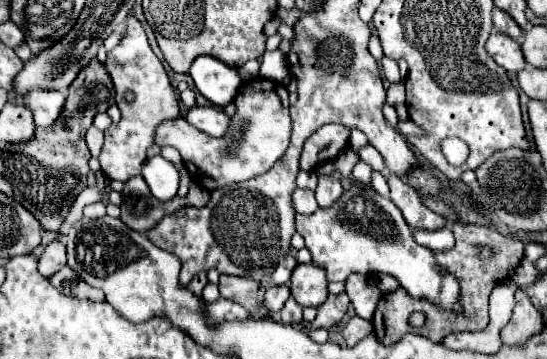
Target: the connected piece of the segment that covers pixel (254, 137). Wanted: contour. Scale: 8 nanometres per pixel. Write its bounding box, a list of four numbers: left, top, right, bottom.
[155,78,292,191]

